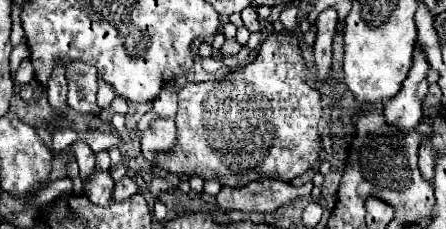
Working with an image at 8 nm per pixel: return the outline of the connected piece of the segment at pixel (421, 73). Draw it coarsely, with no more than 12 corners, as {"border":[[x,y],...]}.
{"border":[[416,48],[402,90],[384,104],[388,124],[422,120],[430,66]]}

